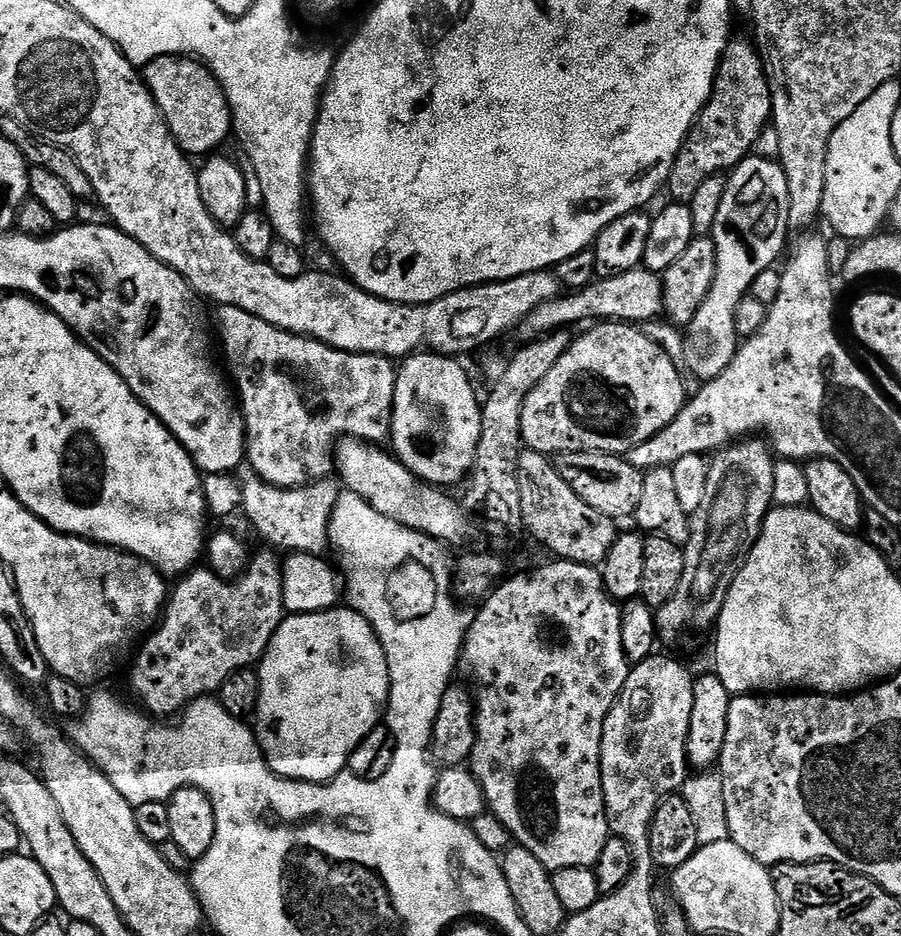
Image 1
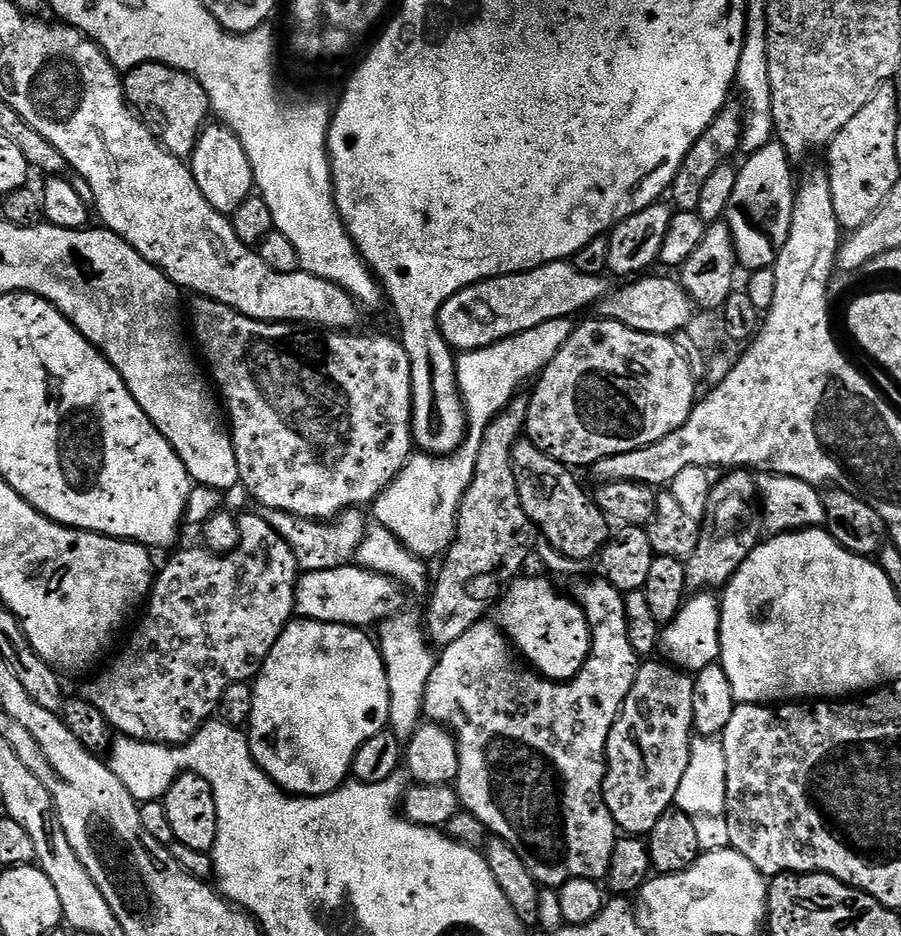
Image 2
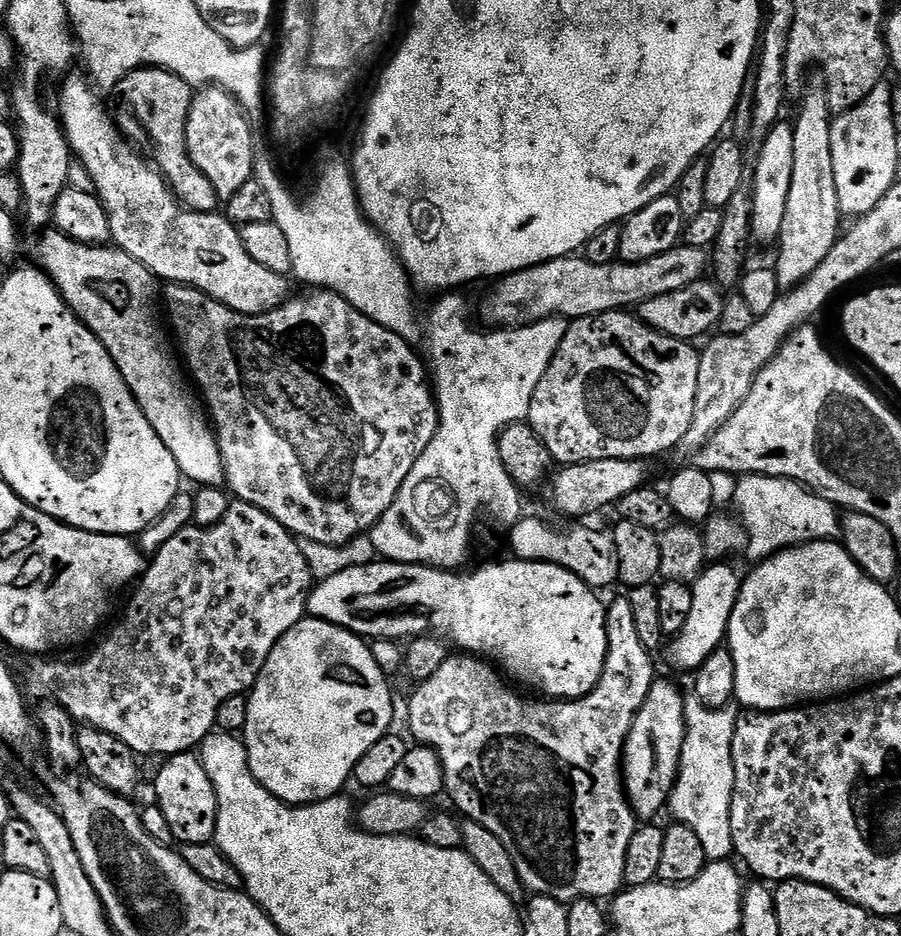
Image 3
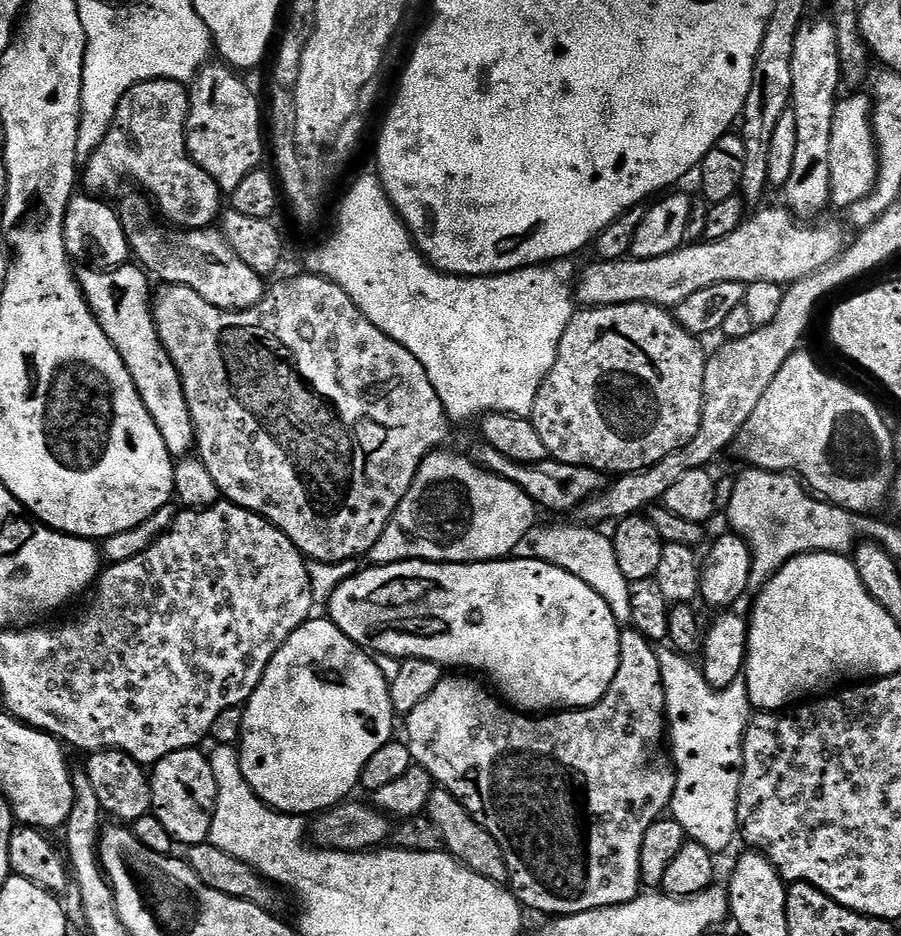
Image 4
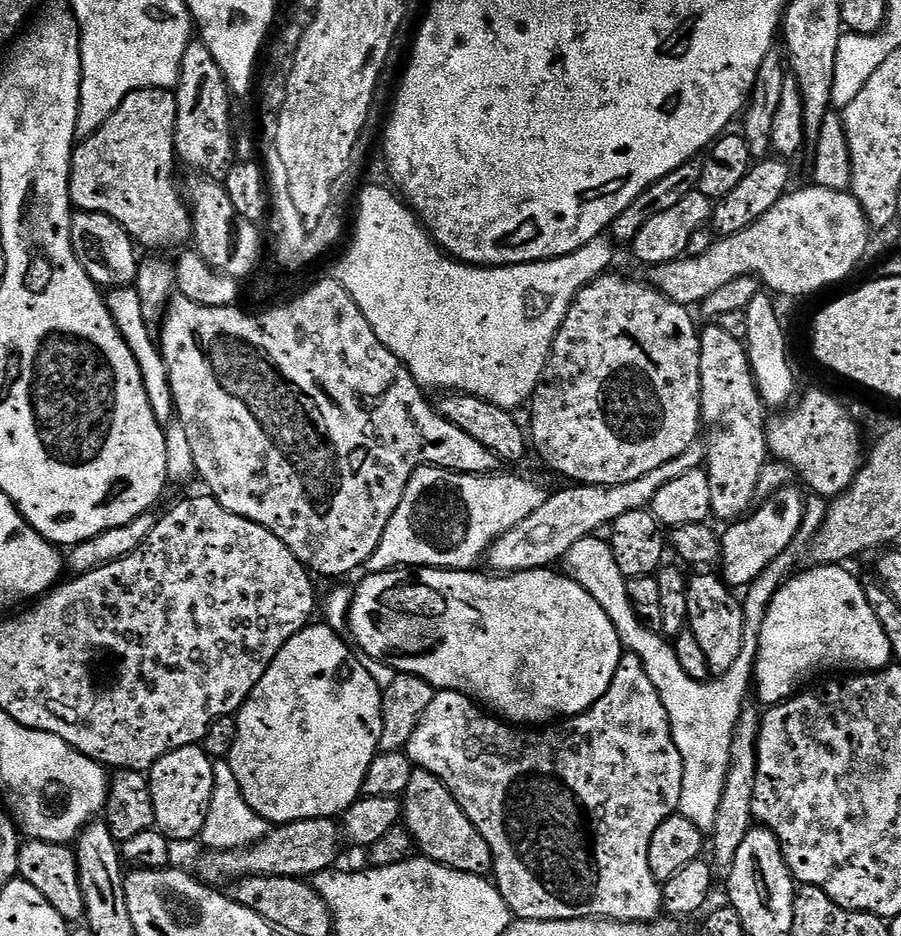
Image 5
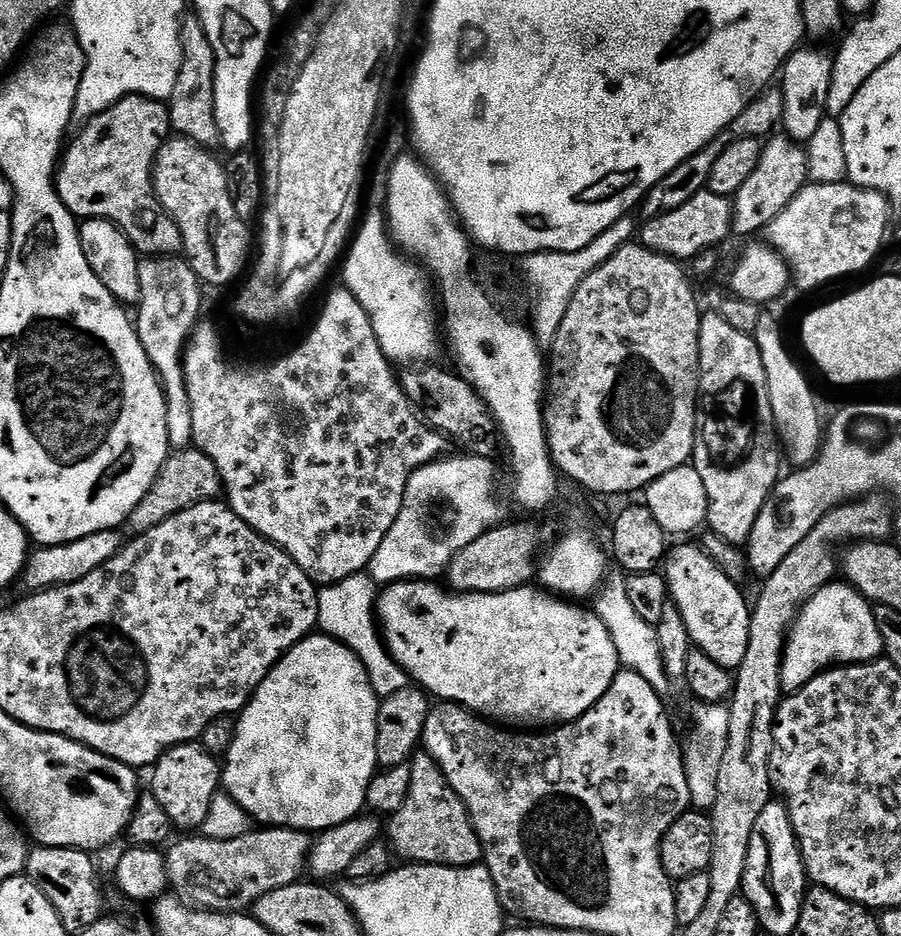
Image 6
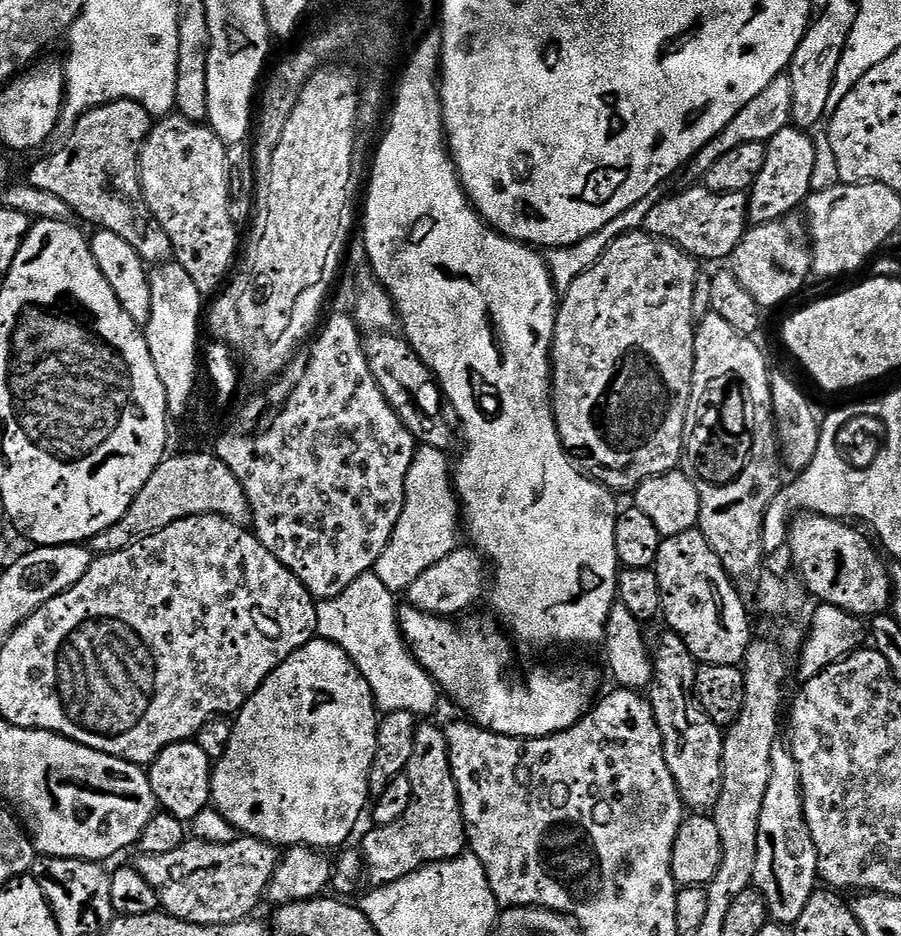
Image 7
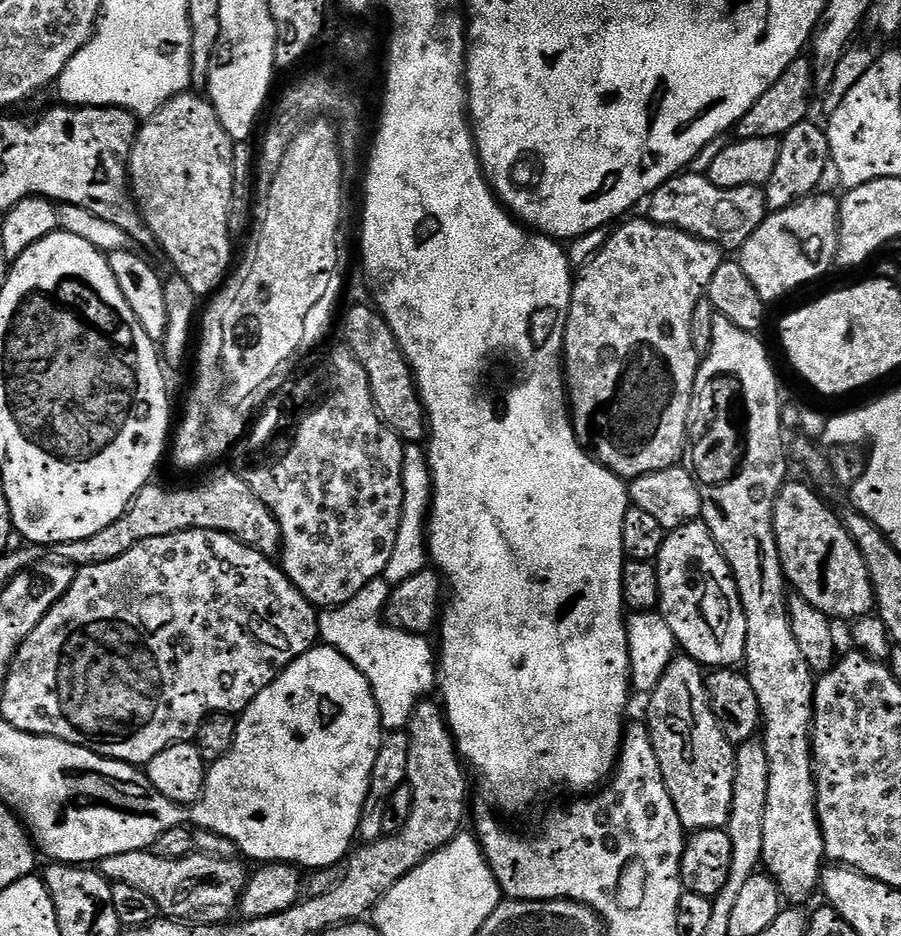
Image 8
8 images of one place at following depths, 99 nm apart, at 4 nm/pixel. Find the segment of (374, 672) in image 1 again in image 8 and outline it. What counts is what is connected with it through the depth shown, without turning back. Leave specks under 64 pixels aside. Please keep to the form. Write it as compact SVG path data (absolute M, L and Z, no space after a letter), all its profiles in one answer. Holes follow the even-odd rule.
M314 646L293 664L288 665L275 680L270 682L270 686L266 686L257 694L248 708L239 713L234 746L230 746L230 750L221 760L211 761L208 777L204 780L204 792L190 808L193 820L191 823L196 828L205 828L214 834L222 834L222 838L230 838L230 842L236 844L236 851L241 857L249 856L250 859L256 860L255 862L294 864L301 870L331 868L339 865L349 855L353 847L352 839L355 841L360 831L362 806L370 790L370 770L374 770L374 758L378 758L381 739L382 725L378 706L374 702L374 694L364 675L338 650L327 646Z

